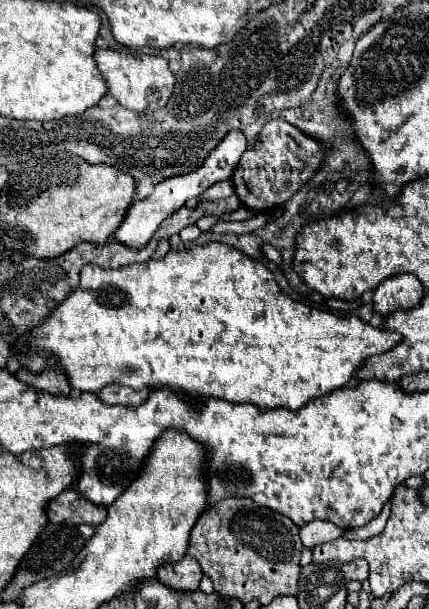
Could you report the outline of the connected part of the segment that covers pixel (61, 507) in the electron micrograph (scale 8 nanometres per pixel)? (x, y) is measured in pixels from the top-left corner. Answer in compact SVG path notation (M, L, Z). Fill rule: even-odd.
M66 489L48 501L46 515L50 523L58 525L100 525L106 519L106 507L94 505L74 489Z

